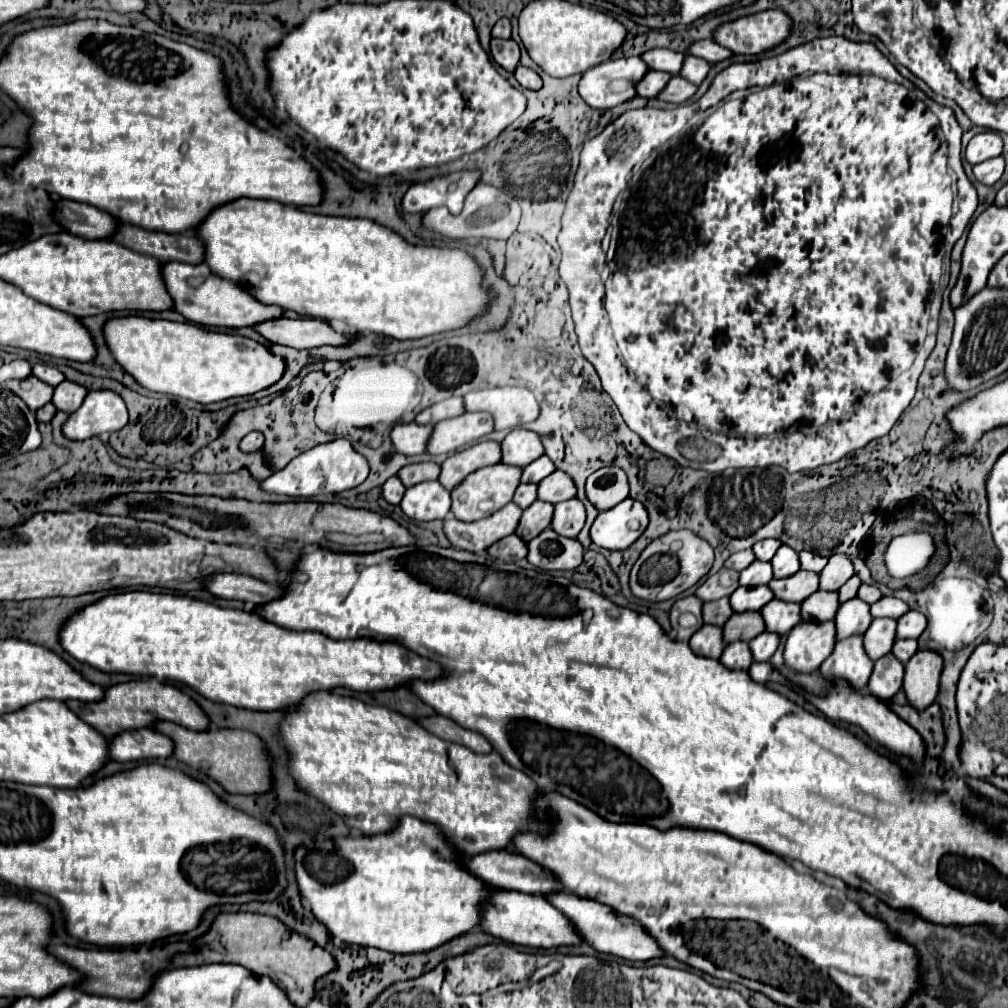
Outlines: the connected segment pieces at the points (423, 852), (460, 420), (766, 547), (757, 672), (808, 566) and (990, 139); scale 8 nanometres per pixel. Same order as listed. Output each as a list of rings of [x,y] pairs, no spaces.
[[[401,818],[401,822],[397,822],[397,826],[393,830],[389,830],[389,834],[371,834],[371,836],[341,836],[333,840],[333,850],[331,852],[321,852],[321,850],[307,850],[305,846],[299,846],[295,850],[295,876],[297,876],[297,886],[299,886],[299,894],[309,902],[313,916],[329,930],[329,934],[339,940],[339,942],[347,942],[347,944],[357,944],[357,946],[375,946],[387,952],[395,952],[395,954],[411,954],[411,952],[423,952],[423,950],[433,950],[437,946],[441,946],[443,942],[469,932],[471,928],[475,928],[479,924],[479,908],[481,902],[487,896],[487,886],[485,882],[481,882],[479,878],[475,878],[473,874],[469,874],[465,868],[461,870],[461,864],[457,862],[457,852],[455,848],[451,848],[447,844],[447,840],[443,838],[441,830],[437,826],[431,826],[427,822],[421,822],[417,818]]]
[[[465,412],[461,416],[441,420],[433,426],[433,434],[427,442],[427,454],[449,454],[465,444],[479,440],[493,432],[493,418],[487,412]]]
[[[761,540],[761,542],[757,542],[753,546],[753,552],[755,552],[757,560],[769,562],[775,556],[775,552],[777,552],[779,546],[781,546],[781,542],[777,542],[777,540]]]
[[[753,662],[751,668],[749,668],[749,676],[759,682],[759,684],[765,684],[765,682],[783,682],[783,676],[771,668],[769,662]]]
[[[799,552],[799,560],[801,560],[801,568],[803,570],[809,570],[809,572],[821,572],[823,568],[825,568],[825,562],[827,562],[827,558],[823,558],[823,556],[817,556],[817,554],[813,554],[813,552]]]
[[[983,132],[983,134],[977,134],[969,140],[967,150],[965,150],[965,158],[969,164],[979,164],[983,160],[999,156],[1001,150],[1003,150],[1001,136],[997,132]]]

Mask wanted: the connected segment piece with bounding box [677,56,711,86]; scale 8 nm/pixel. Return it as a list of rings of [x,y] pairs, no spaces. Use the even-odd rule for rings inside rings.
[[[685,56],[685,66],[683,66],[681,74],[677,74],[677,76],[681,76],[681,78],[693,82],[695,86],[699,86],[699,84],[703,82],[703,78],[707,76],[709,68],[711,68],[711,66],[709,66],[707,60],[695,58],[695,56]]]

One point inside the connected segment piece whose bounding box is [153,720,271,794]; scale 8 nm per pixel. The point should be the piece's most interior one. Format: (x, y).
(235, 759)

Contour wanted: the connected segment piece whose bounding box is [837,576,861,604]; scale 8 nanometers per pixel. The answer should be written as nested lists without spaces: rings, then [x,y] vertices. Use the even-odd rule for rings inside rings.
[[[851,576],[839,590],[837,590],[837,594],[839,594],[839,602],[843,604],[843,602],[847,602],[847,600],[851,600],[855,594],[857,594],[857,588],[861,586],[861,580],[857,578],[857,576]]]

